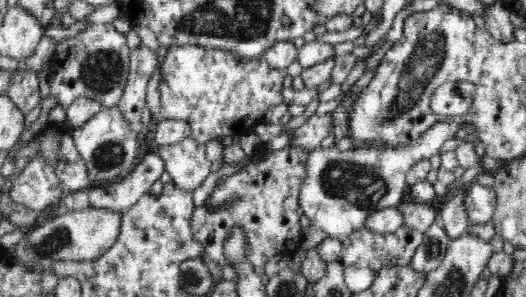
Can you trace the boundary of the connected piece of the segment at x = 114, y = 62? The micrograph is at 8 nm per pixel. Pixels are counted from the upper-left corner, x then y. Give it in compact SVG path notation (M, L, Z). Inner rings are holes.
M100 22L84 25L84 29L78 35L68 39L67 45L61 41L52 41L50 37L46 40L51 41L53 46L53 55L48 61L50 90L62 107L67 108L78 97L99 101L103 108L117 107L120 98L123 97L129 75L130 50L125 34L118 32L112 23Z

